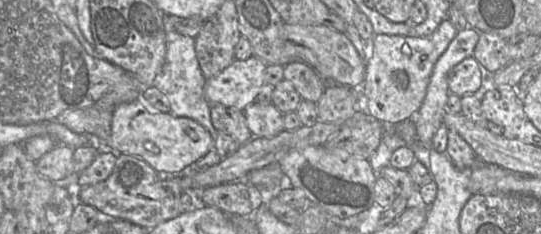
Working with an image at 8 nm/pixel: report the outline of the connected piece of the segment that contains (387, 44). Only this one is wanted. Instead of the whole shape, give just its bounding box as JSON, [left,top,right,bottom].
[364,19,457,124]

